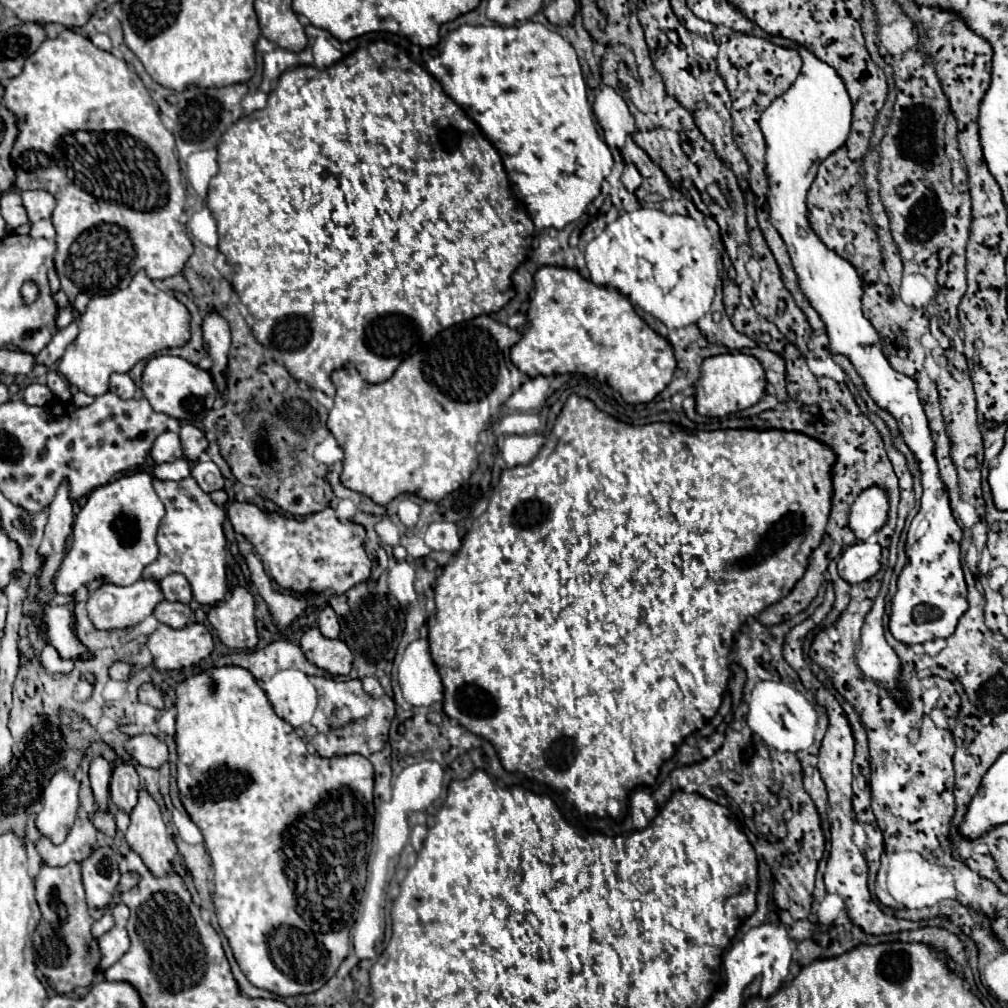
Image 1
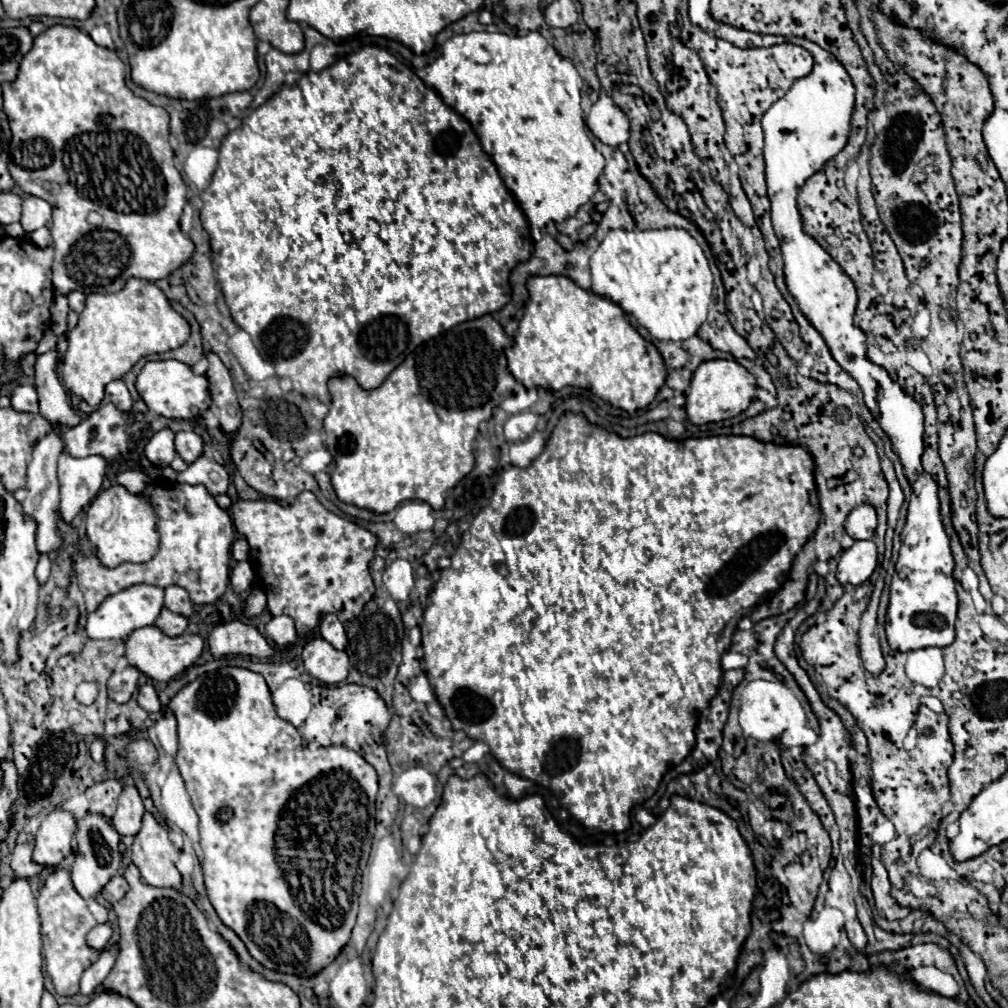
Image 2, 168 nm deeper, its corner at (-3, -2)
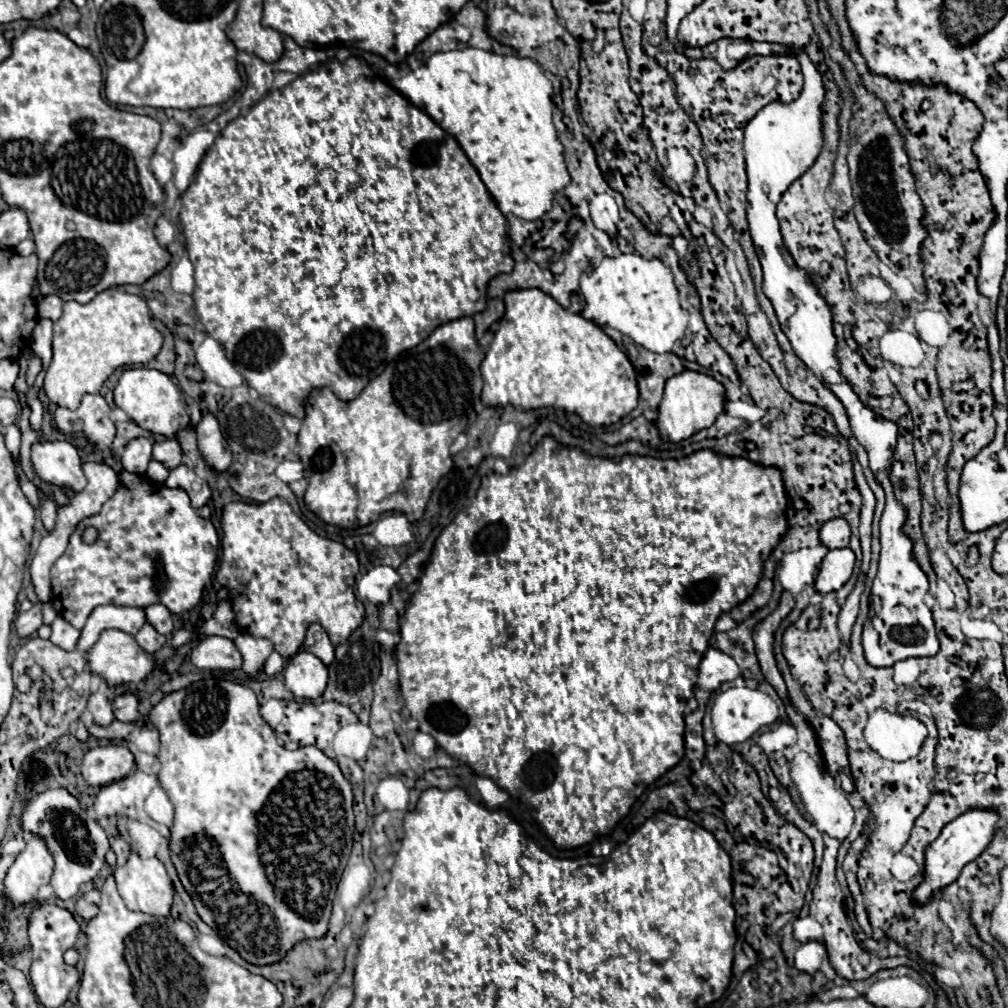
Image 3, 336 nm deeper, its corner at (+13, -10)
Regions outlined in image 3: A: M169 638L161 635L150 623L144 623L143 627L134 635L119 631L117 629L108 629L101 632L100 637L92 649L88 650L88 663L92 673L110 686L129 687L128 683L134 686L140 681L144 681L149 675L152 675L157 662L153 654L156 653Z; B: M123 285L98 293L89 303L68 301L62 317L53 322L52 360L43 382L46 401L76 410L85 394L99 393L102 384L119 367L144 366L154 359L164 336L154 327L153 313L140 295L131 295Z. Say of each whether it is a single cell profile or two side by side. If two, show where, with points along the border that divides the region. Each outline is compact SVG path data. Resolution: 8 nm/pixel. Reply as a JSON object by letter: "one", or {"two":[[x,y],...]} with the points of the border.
{"A":{"two":[[133,635],[133,638],[147,652],[152,654]]},"B":"one"}

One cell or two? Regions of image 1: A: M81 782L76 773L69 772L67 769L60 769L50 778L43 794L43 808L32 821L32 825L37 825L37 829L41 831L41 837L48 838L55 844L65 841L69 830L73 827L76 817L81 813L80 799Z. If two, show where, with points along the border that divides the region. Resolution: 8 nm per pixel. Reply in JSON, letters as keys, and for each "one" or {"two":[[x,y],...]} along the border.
{"A":"one"}

